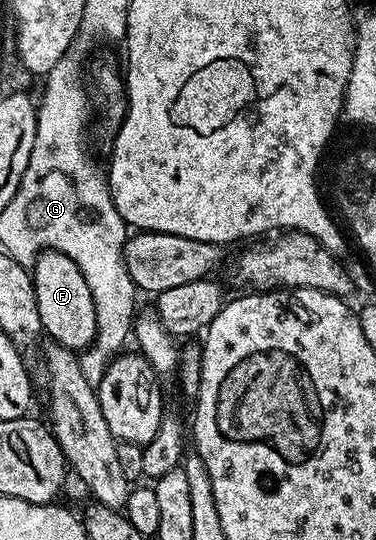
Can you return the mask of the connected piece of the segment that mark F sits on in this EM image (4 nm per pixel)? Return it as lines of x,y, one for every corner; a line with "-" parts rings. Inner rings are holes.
44,251
34,260
32,274
43,332
69,351
85,351
96,337
96,305
76,261
59,251

